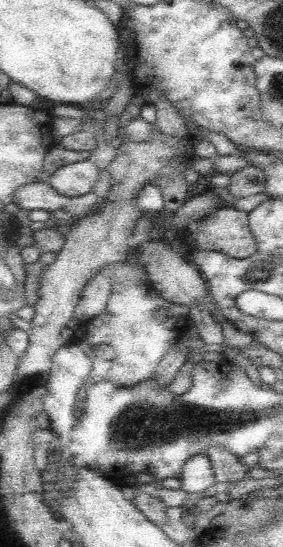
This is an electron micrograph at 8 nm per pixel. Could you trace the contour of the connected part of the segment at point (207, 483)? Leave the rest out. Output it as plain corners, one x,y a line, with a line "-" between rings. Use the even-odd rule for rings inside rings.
205,453
190,457
184,464
179,478
182,488
188,493
213,490
216,483
212,464

